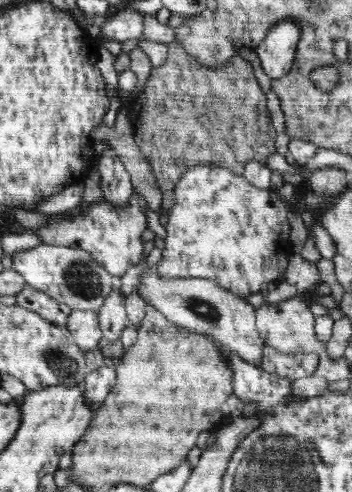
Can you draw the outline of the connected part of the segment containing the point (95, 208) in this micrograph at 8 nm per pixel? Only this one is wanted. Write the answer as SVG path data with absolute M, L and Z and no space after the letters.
M134 190L127 207L113 207L106 198L105 201L94 203L79 213L77 213L77 209L72 209L67 212L67 216L55 214L55 216L47 216L46 221L41 217L40 225L32 232L42 240L42 244L83 249L91 253L99 265L105 267L118 279L125 274L128 267L142 263L141 232L148 228L145 215L142 212L145 204L147 201Z

